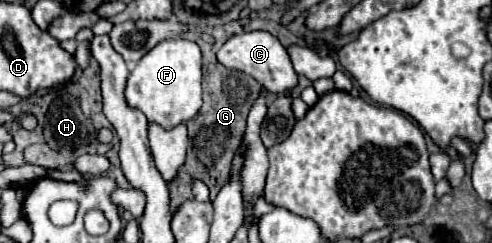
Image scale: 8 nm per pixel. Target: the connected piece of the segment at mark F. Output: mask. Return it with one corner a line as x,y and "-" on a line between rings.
164,39
150,49
130,71
126,85
126,99
132,107
140,109
150,121
170,129
178,123
190,121
202,105
202,59
200,47
188,39

